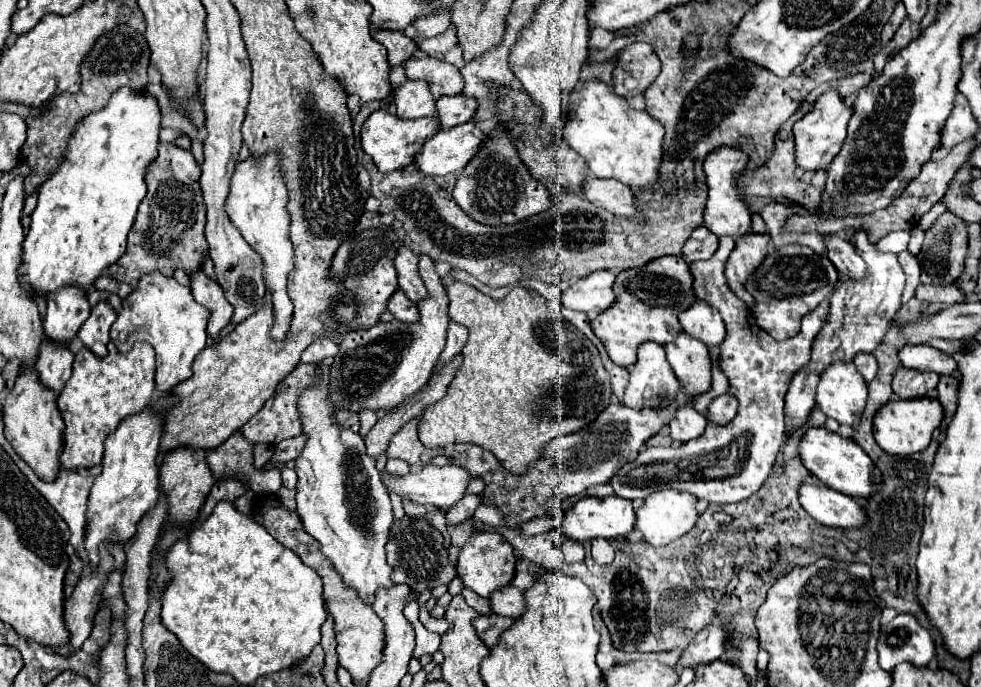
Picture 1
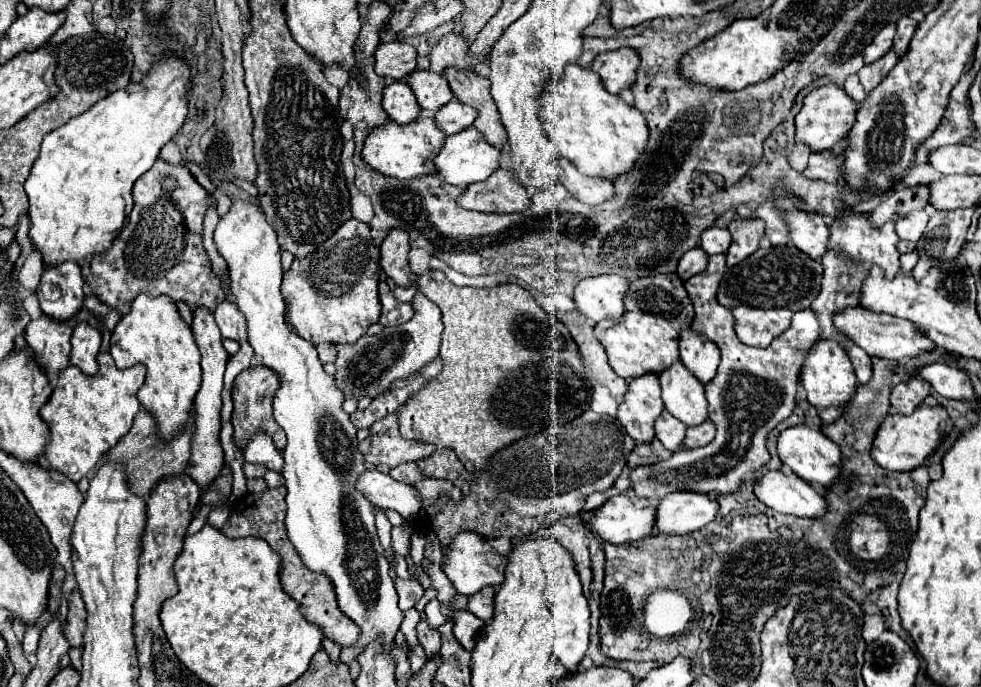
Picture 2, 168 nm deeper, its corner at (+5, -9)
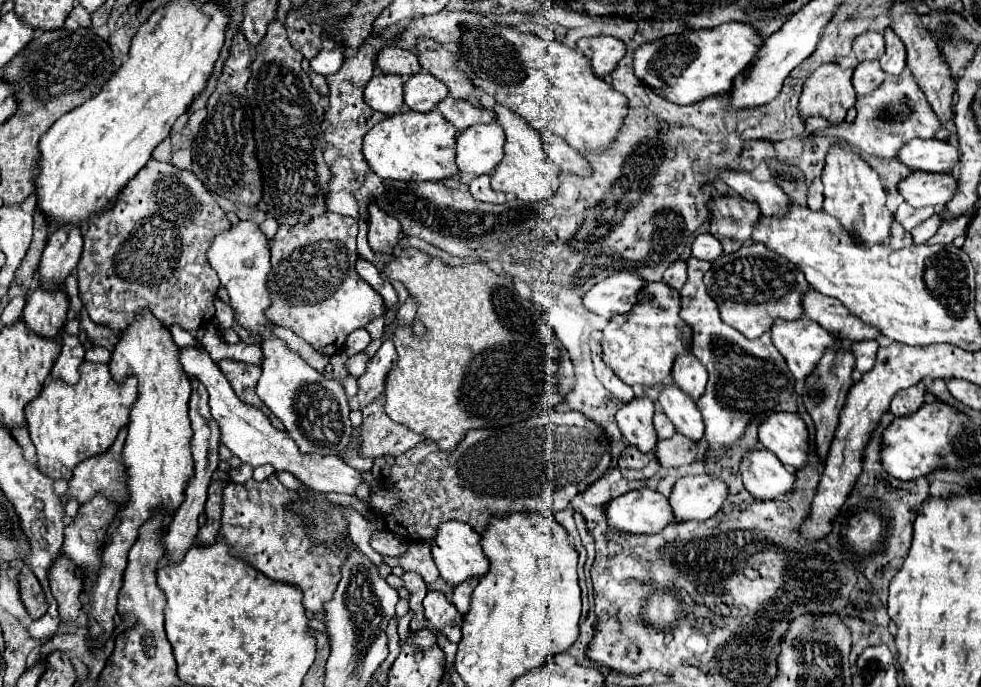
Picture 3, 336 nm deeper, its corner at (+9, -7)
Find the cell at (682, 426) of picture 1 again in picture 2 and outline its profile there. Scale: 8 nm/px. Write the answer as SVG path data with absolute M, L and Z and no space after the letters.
M662 411L662 415L656 419L656 437L662 441L662 445L670 451L678 451L678 447L684 441L686 425L674 419L668 411Z

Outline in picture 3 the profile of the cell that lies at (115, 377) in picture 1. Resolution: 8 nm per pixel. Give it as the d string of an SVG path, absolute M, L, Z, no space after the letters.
M84 361L80 381L68 385L62 379L46 381L42 393L24 409L30 439L36 447L38 469L52 479L72 479L72 469L98 453L104 453L128 423L128 413L136 401L136 377L128 375L124 383L114 381L106 363Z

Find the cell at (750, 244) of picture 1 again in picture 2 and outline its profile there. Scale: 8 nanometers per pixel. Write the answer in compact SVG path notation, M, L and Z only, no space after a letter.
M758 217L732 219L726 229L732 235L732 243L726 253L726 259L728 265L736 265L758 249L758 241L764 235L764 221Z

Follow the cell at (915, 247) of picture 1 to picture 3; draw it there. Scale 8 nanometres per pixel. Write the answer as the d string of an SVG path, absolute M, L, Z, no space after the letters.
M896 221L892 223L892 231L890 231L890 247L892 249L904 249L912 245L912 235L906 233L902 229L902 225L898 225Z

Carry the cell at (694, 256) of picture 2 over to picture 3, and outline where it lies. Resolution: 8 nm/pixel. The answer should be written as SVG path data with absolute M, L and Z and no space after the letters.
M684 259L674 261L674 265L670 265L670 269L664 271L664 283L668 283L674 289L682 289L682 285L686 283L688 277L688 267Z

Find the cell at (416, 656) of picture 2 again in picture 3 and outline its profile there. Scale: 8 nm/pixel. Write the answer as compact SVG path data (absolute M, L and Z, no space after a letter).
M410 610L404 617L398 620L397 631L400 638L400 644L406 642L409 637L409 624L413 617L412 610Z

